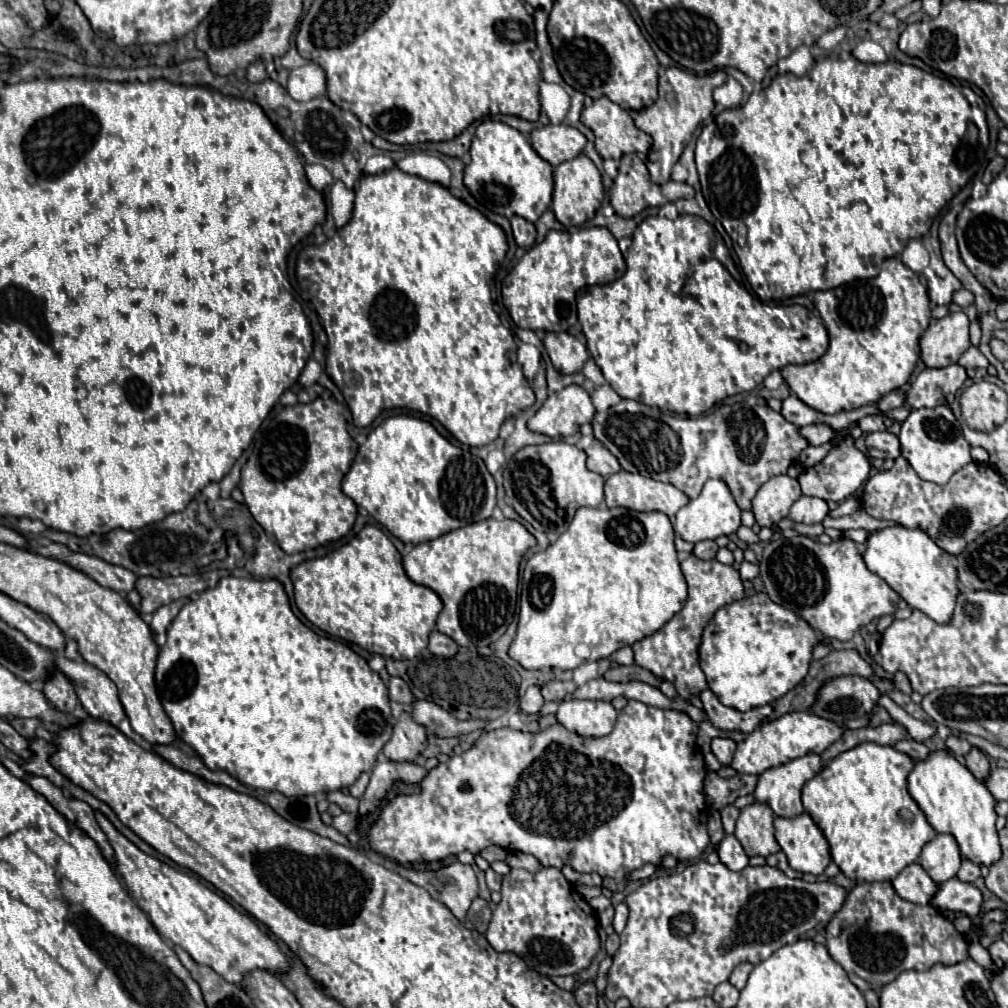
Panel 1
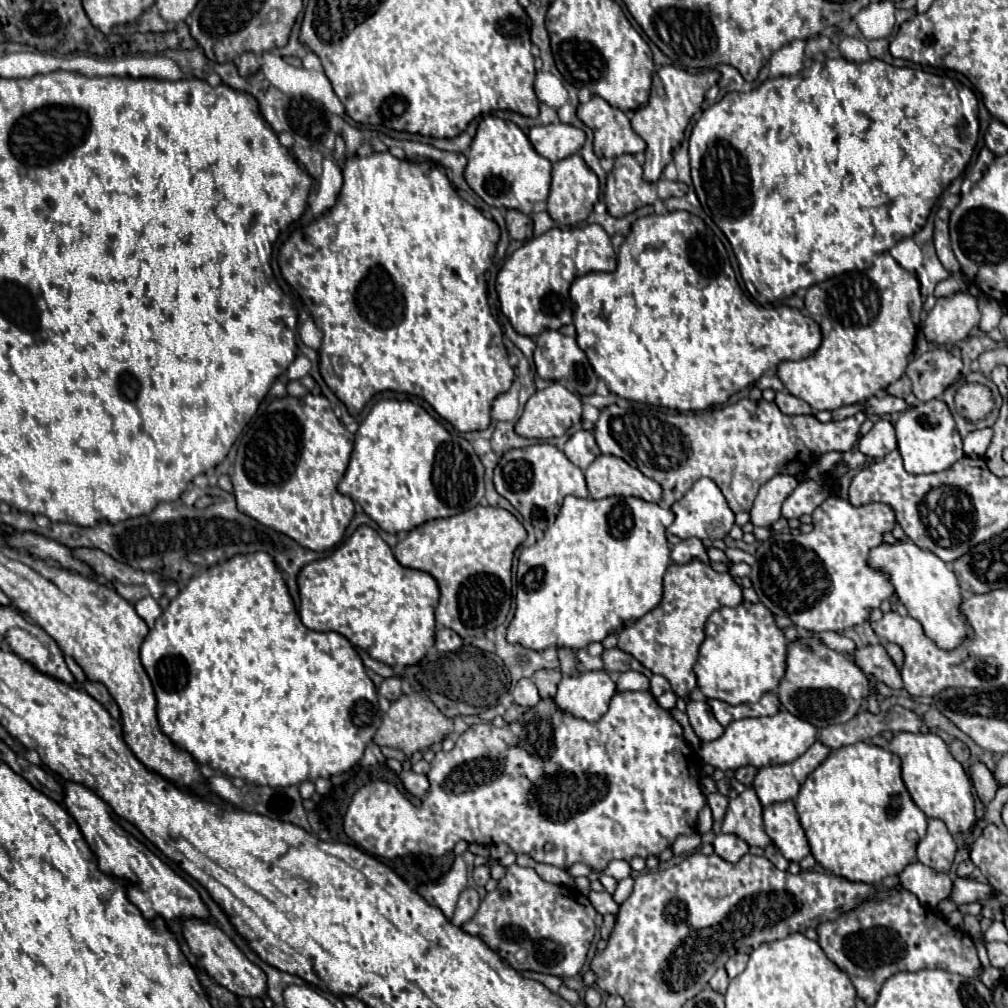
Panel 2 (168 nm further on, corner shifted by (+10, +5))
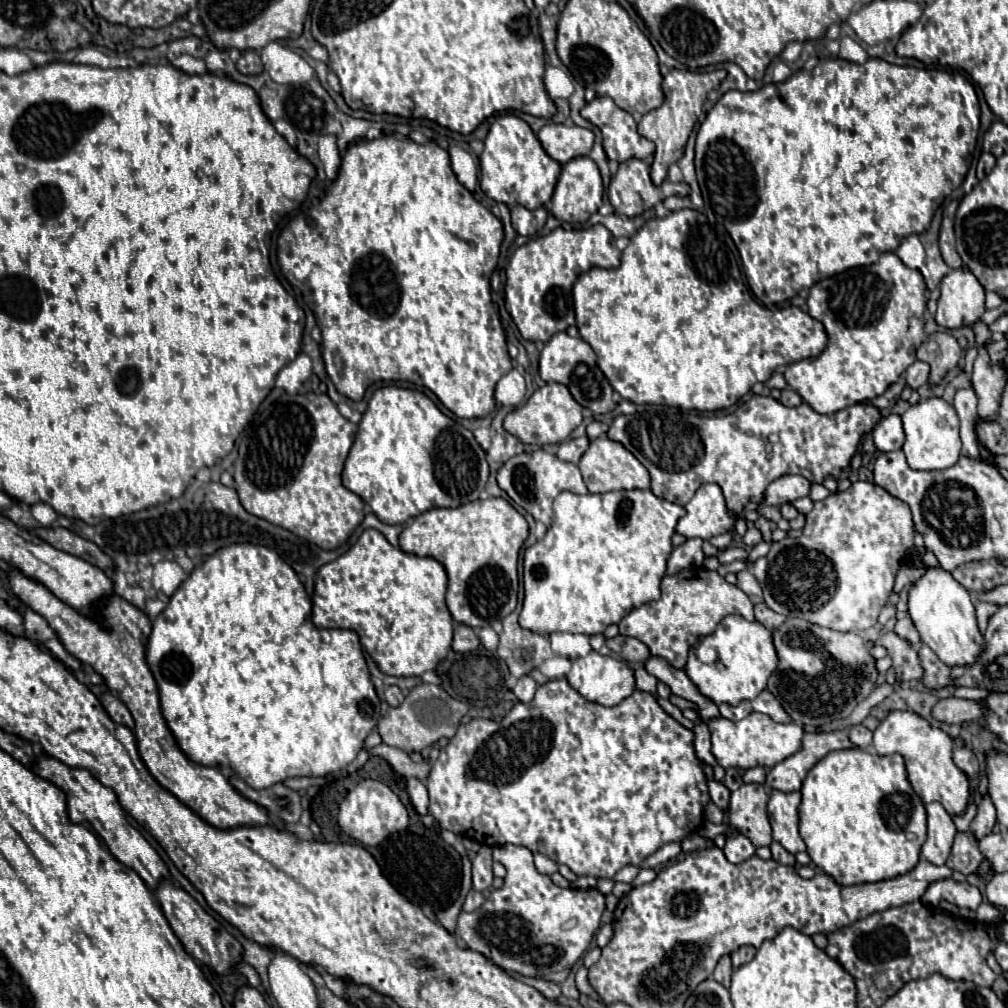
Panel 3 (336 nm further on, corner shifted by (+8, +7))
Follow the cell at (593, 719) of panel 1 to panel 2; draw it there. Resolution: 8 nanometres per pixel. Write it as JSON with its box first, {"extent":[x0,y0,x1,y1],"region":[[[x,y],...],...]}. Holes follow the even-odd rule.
{"extent":[554,669,616,721],"region":[[[598,669],[582,675],[564,675],[554,695],[560,709],[582,717],[586,721],[598,721],[616,693],[616,679],[612,673]]]}

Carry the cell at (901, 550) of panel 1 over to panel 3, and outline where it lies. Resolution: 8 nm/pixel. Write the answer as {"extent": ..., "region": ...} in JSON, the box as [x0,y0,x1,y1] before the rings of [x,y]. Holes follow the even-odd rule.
{"extent":[908,567,984,667],"region":[[[928,567],[924,575],[912,583],[908,589],[908,611],[922,637],[922,643],[928,645],[948,667],[974,663],[984,649],[984,639],[978,631],[976,611],[968,591],[954,581],[950,571],[944,571],[942,567]]]}

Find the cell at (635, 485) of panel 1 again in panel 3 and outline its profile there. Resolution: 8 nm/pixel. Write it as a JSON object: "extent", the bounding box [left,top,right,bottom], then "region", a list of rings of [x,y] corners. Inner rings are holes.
{"extent":[578,439,650,493],"region":[[[594,439],[590,441],[588,451],[582,455],[578,463],[584,483],[590,493],[608,493],[616,489],[650,489],[650,475],[646,467],[620,443],[610,439]]]}

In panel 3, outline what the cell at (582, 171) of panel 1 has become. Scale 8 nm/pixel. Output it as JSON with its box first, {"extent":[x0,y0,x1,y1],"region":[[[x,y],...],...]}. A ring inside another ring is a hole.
{"extent":[550,157,604,223],"region":[[[576,157],[566,165],[562,165],[562,173],[558,177],[558,183],[550,201],[552,203],[550,209],[552,209],[552,215],[560,221],[586,223],[588,217],[598,211],[602,203],[602,195],[604,195],[604,187],[602,187],[602,177],[596,163],[590,157]]]}

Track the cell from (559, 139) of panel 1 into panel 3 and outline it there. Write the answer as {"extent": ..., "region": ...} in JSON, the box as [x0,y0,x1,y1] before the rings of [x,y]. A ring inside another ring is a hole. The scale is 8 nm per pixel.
{"extent":[538,123,594,165],"region":[[[548,123],[538,131],[538,141],[552,159],[564,165],[574,157],[588,155],[594,143],[594,133],[572,123]]]}

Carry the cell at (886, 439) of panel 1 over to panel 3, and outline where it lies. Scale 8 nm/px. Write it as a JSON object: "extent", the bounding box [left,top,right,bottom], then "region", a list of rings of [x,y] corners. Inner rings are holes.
{"extent":[872,415,904,451],"region":[[[888,415],[880,419],[880,423],[872,431],[872,439],[876,449],[880,451],[898,451],[904,443],[904,431],[900,423],[900,415]]]}

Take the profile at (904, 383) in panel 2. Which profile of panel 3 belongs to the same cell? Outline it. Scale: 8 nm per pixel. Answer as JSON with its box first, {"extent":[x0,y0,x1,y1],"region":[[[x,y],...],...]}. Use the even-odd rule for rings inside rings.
{"extent":[904,361,928,389],"region":[[[914,361],[904,373],[904,383],[908,389],[920,389],[926,381],[928,381],[928,365],[922,361]]]}

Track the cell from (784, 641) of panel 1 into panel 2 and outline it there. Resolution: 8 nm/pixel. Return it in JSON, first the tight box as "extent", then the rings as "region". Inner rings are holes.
{"extent":[694,603,786,705],"region":[[[740,603],[738,607],[722,607],[714,611],[706,623],[706,639],[700,645],[700,655],[694,665],[696,683],[708,699],[720,699],[730,705],[758,703],[768,691],[774,691],[784,677],[786,667],[786,637],[782,629],[776,627],[774,615],[762,603]]]}

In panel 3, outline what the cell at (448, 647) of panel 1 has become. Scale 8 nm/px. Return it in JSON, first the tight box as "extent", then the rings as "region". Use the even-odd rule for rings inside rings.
{"extent":[452,623,480,653],"region":[[[454,623],[454,639],[452,639],[452,649],[454,651],[466,653],[466,651],[474,651],[478,645],[480,645],[480,641],[470,627]]]}

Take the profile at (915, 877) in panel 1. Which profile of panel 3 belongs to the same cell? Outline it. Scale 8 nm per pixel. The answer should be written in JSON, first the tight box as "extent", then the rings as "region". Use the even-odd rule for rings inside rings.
{"extent":[922,877,982,911],"region":[[[946,877],[946,879],[932,881],[928,885],[926,893],[922,895],[922,903],[926,907],[938,907],[940,901],[948,901],[958,907],[968,907],[968,909],[976,911],[978,905],[982,903],[982,895],[980,895],[978,887],[974,887],[966,881],[954,881],[952,877]]]}

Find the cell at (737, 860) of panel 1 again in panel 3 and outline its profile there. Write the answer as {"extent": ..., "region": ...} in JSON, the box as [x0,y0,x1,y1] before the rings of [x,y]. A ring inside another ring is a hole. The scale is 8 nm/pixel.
{"extent":[724,833,754,863],"region":[[[742,833],[734,835],[734,837],[726,837],[726,845],[724,845],[724,855],[730,863],[742,863],[748,857],[754,855],[754,845],[748,837],[742,837]]]}

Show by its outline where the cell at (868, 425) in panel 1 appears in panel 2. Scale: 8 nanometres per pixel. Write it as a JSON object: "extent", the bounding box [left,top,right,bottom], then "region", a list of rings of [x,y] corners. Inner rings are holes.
{"extent":[594,399,866,513],"region":[[[740,399],[738,403],[708,409],[704,413],[678,413],[678,411],[656,411],[658,407],[644,405],[636,409],[622,409],[618,405],[608,405],[600,411],[600,419],[594,427],[594,437],[602,453],[616,455],[624,459],[626,463],[632,463],[632,467],[640,469],[650,479],[656,479],[662,487],[662,503],[670,507],[678,499],[684,497],[684,493],[702,477],[712,479],[724,493],[730,509],[734,513],[750,511],[752,501],[758,493],[758,489],[768,483],[774,475],[798,475],[802,473],[816,457],[828,453],[828,451],[850,451],[854,443],[858,441],[860,425],[866,421],[864,413],[856,413],[854,417],[846,417],[842,421],[828,421],[820,423],[814,415],[784,415],[776,403],[770,401],[750,401]]]}

